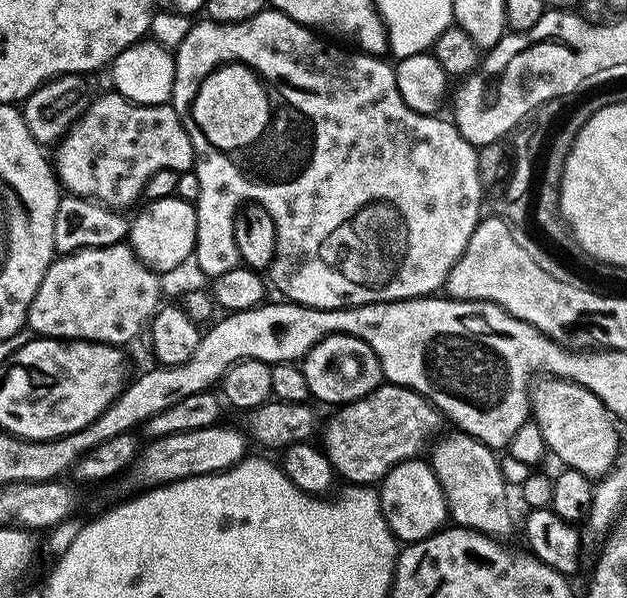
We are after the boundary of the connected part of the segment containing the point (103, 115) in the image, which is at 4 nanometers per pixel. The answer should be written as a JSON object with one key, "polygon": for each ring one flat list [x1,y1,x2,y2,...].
{"polygon":[[108,92,109,94,101,94,92,99,87,108,87,112,80,120,68,132,65,133,65,137,57,143,55,147,55,173,57,175,57,181,62,187,70,194,77,194,81,198,89,198,92,202,101,202,105,206,111,207,113,210,120,210,122,212,128,211,128,206,133,206,137,201,142,201,145,193,145,185,147,180,151,180,151,176,155,176,155,172,160,170,175,170,178,172,189,172,194,169,195,159,193,157,193,145,191,140,187,136,187,132,183,128,181,123,181,117,173,111,172,105,166,104,163,106,140,106,137,102,127,100,119,93]]}

